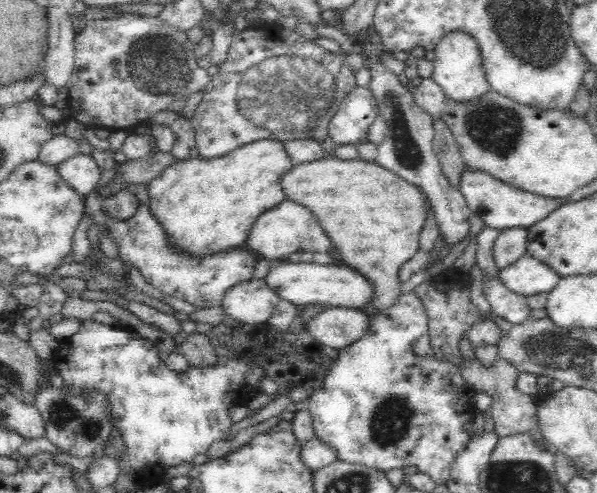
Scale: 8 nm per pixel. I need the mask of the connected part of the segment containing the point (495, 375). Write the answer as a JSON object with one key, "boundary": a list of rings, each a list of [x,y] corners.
{"boundary":[[[502,359],[493,365],[480,365],[480,361],[475,360],[466,364],[462,362],[461,375],[467,382],[470,392],[482,390],[493,398],[491,404],[492,418],[494,419],[494,433],[499,437],[510,436],[518,433],[531,432],[537,435],[538,423],[536,423],[536,399],[533,395],[526,395],[516,388],[516,378],[519,370],[508,361]]]}

